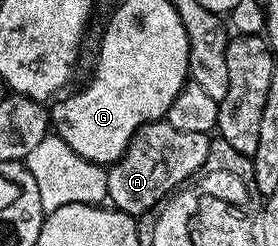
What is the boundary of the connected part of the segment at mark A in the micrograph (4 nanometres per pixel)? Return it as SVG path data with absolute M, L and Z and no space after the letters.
M167 120L147 123L129 141L125 155L108 167L108 201L124 214L134 216L154 209L164 203L178 187L188 183L198 173L197 169L205 166L210 141L209 134L179 132L171 128Z

